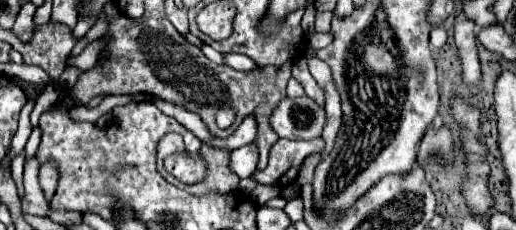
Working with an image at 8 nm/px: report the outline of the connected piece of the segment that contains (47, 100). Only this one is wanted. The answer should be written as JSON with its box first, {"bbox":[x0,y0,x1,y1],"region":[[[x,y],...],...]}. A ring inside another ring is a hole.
{"bbox":[30,85,59,127],"region":[[[47,85],[37,98],[34,108],[30,114],[30,122],[33,127],[38,126],[40,116],[54,105],[59,97],[53,85]]]}

